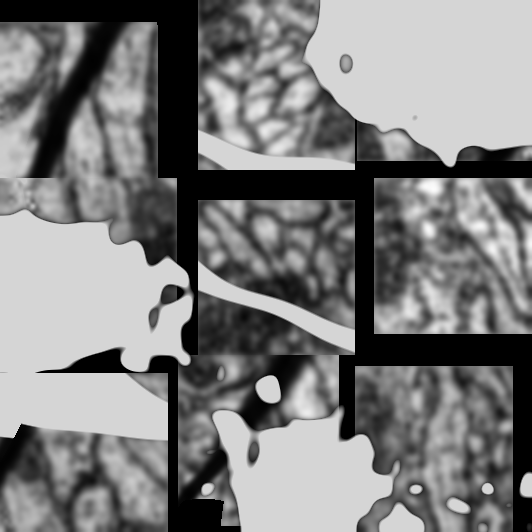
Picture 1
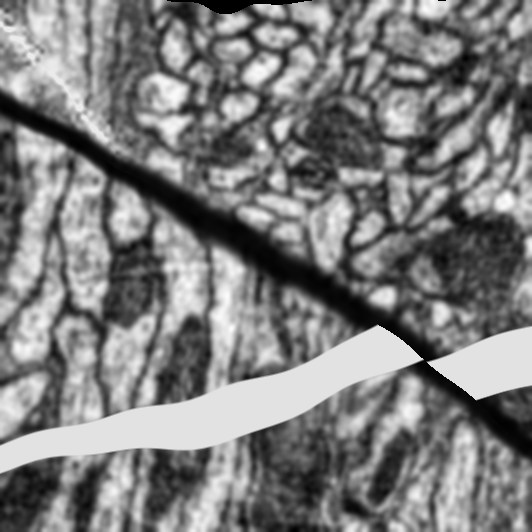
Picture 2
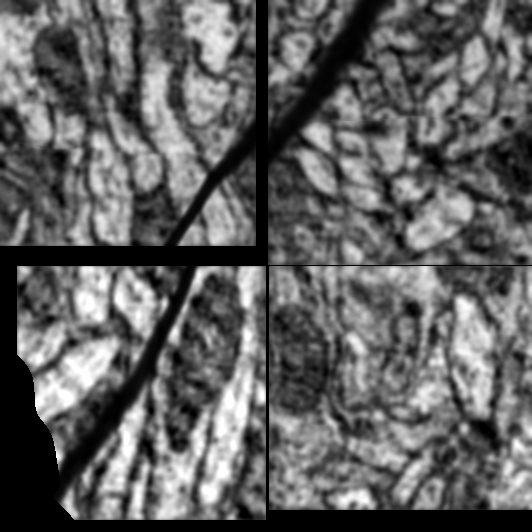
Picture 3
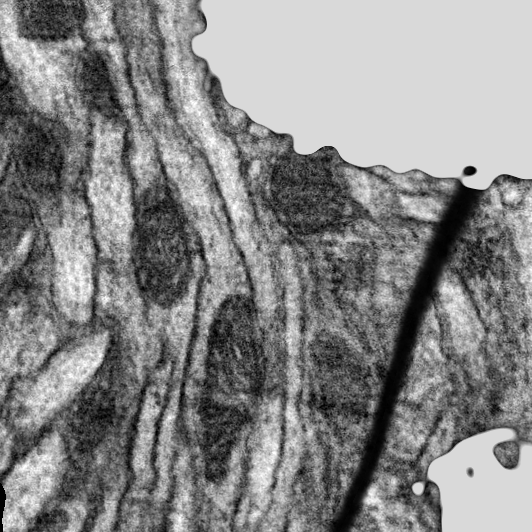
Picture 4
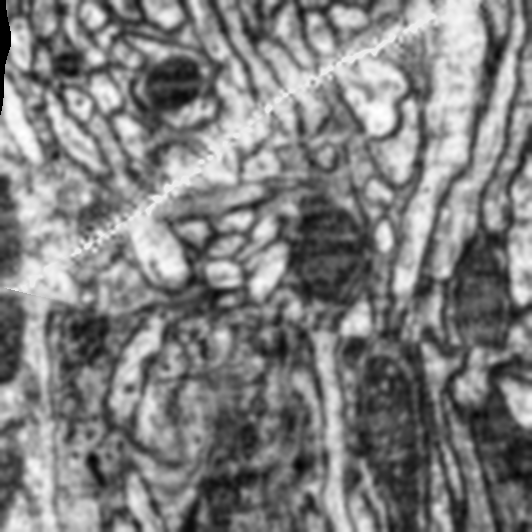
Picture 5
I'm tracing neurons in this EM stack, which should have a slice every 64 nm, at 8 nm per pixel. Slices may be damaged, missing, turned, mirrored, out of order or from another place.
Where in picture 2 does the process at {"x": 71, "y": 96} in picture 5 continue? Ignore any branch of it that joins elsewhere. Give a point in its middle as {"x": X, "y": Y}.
{"x": 528, "y": 156}

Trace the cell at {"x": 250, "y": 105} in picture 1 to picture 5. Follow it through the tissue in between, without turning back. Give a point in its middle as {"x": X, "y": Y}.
{"x": 225, "y": 246}

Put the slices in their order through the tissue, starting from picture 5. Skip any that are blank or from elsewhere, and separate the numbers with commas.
5, 4, 3, 2, 1

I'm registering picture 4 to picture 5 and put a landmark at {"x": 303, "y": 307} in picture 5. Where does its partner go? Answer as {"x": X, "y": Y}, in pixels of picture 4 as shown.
{"x": 343, "y": 237}

